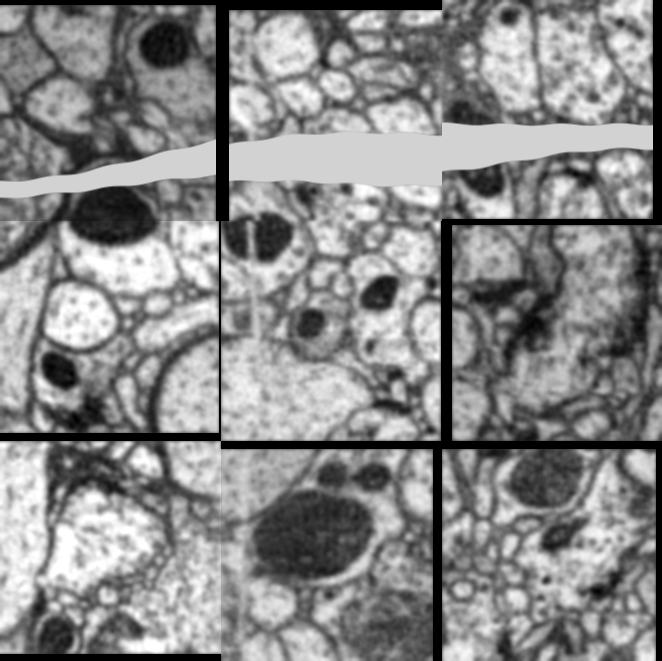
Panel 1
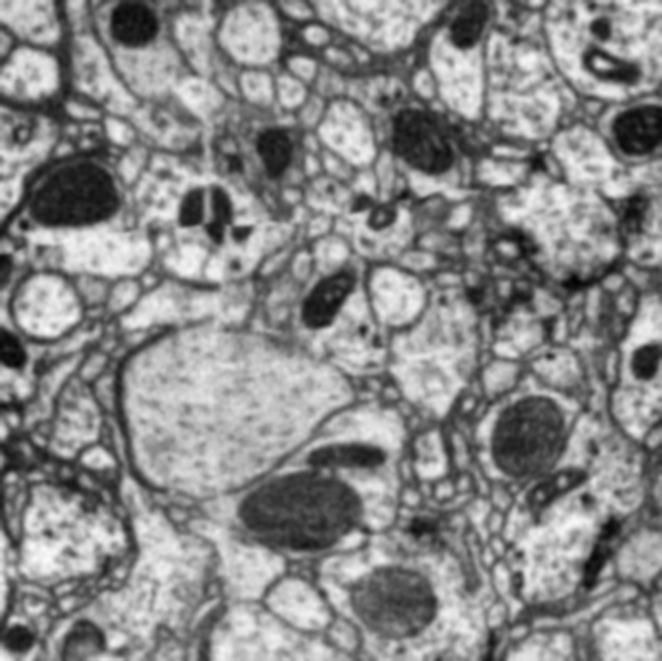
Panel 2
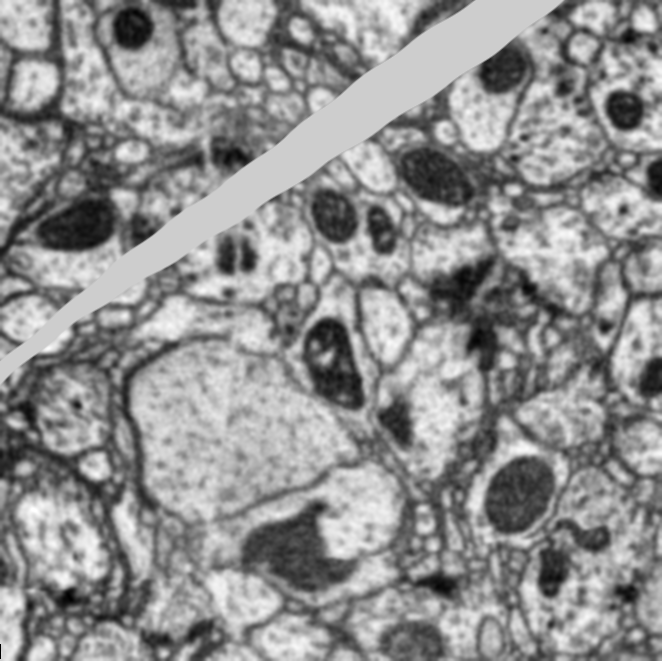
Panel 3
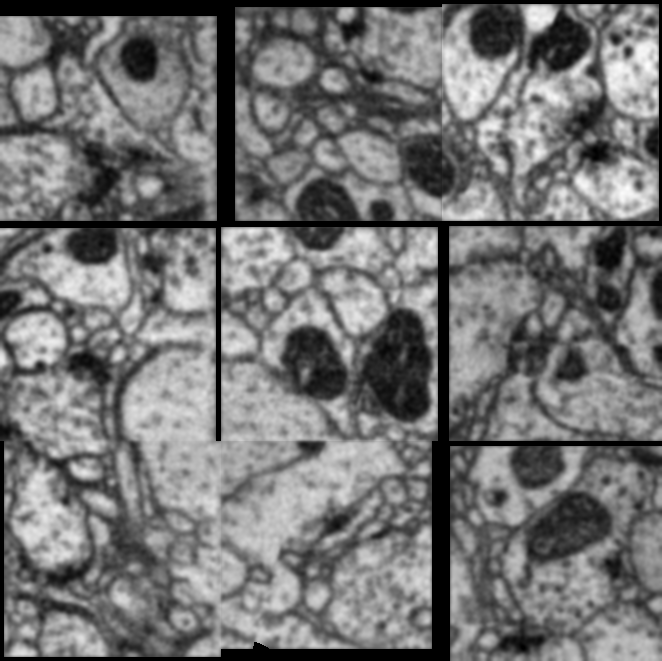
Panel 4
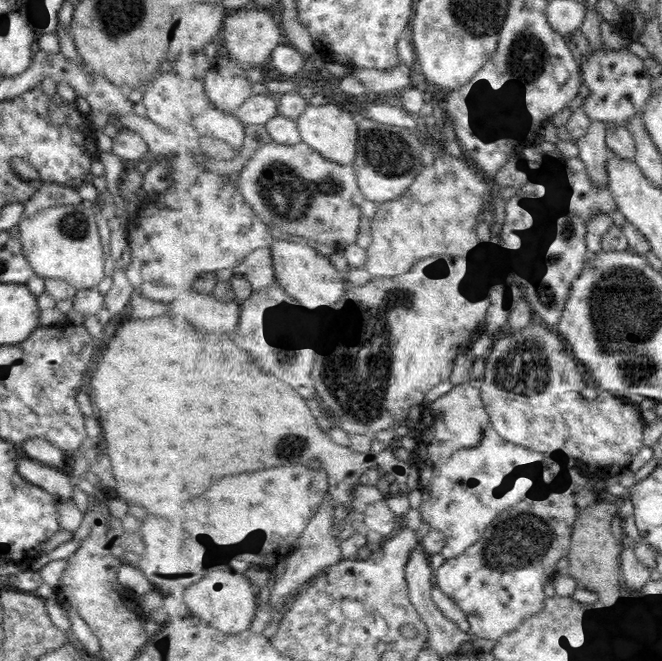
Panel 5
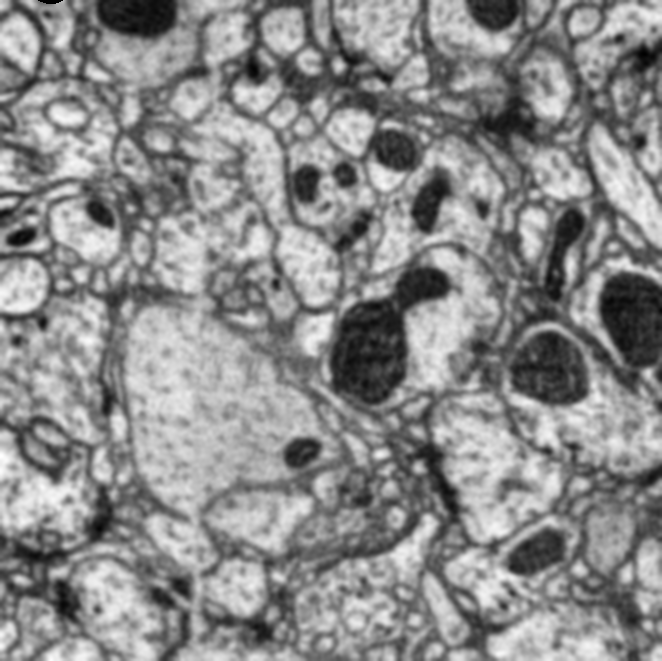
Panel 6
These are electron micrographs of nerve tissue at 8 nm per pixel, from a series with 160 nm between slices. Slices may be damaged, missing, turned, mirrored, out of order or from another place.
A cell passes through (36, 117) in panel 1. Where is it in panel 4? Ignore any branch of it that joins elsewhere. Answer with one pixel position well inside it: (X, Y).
(33, 92)

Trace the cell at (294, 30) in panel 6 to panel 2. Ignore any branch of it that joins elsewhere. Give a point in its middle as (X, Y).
(253, 35)

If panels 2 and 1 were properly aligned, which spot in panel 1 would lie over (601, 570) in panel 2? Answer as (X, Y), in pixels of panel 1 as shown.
(628, 592)

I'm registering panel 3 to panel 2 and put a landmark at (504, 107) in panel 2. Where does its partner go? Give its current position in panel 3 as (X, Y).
(534, 156)

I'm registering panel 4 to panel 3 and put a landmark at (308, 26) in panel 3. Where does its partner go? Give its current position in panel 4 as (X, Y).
(344, 73)

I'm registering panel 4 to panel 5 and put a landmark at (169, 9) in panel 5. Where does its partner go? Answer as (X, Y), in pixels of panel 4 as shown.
(192, 38)

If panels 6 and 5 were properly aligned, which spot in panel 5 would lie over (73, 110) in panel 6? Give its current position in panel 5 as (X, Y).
(58, 108)

